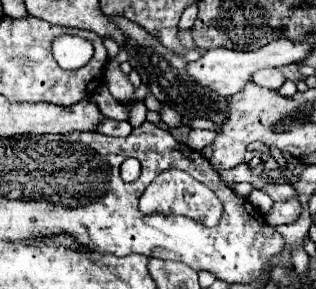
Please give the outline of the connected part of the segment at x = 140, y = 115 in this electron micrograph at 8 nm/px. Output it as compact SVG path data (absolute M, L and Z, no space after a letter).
M136 102L136 104L130 106L128 110L130 110L130 120L128 120L128 122L132 124L132 128L138 128L140 124L146 122L146 112L148 112L148 110L146 110L146 106L144 106L142 102Z

